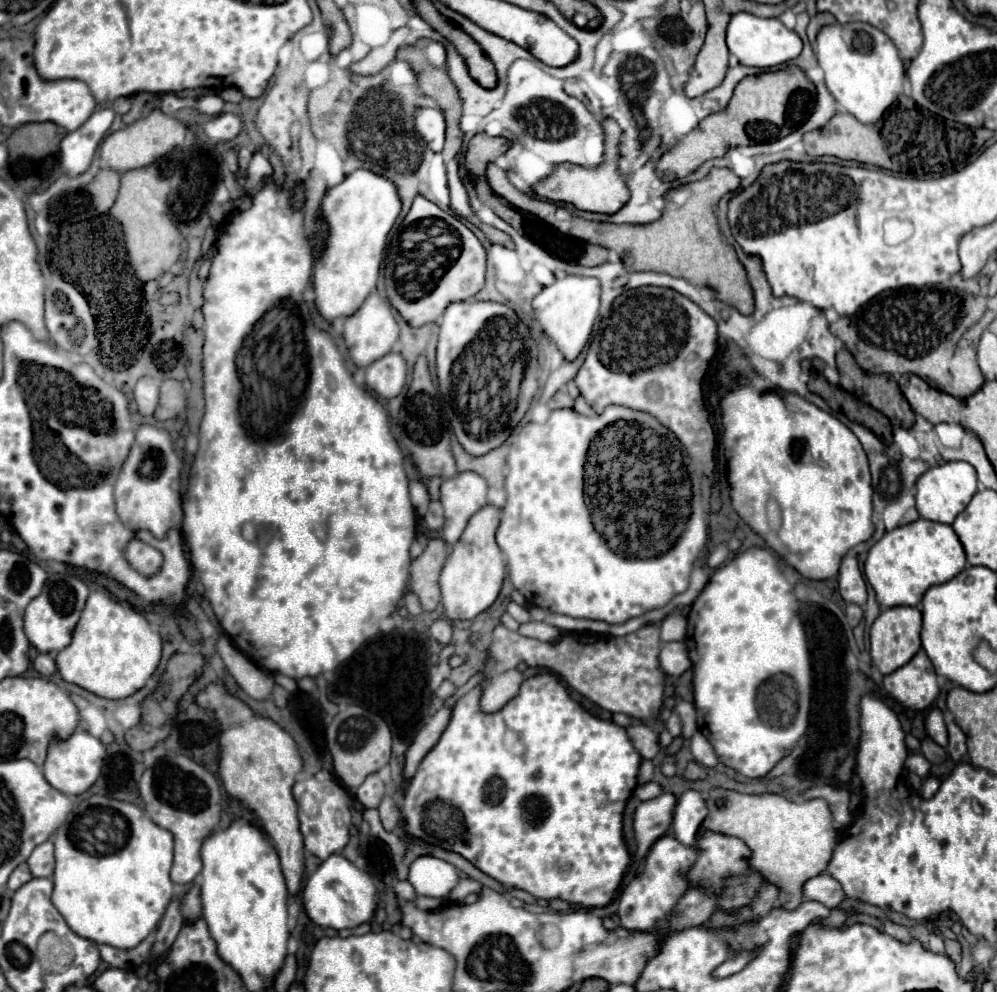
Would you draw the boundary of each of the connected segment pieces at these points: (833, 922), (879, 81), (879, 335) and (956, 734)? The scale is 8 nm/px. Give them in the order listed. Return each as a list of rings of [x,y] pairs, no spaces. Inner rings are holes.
[[[832,908],[832,914],[828,916],[828,918],[824,918],[824,920],[820,920],[820,922],[824,922],[826,926],[840,926],[840,924],[844,924],[848,920],[848,912],[846,910],[842,910],[842,908]]]
[[[848,22],[822,26],[816,34],[814,54],[818,66],[824,70],[826,88],[834,96],[837,114],[850,112],[860,122],[874,124],[902,94],[904,64],[898,56],[898,50],[892,40],[884,36],[884,32],[872,28],[870,24]]]
[[[898,288],[890,292],[882,292],[864,304],[852,318],[838,318],[830,324],[830,332],[840,338],[846,348],[856,358],[858,366],[866,372],[874,374],[916,374],[926,380],[930,386],[940,388],[952,394],[952,374],[950,360],[956,344],[966,328],[970,328],[970,314],[966,314],[966,306],[962,304],[966,298],[940,290],[940,288]]]
[[[950,720],[950,724],[948,724],[948,734],[950,734],[948,752],[954,760],[960,760],[966,754],[966,736],[954,720]]]

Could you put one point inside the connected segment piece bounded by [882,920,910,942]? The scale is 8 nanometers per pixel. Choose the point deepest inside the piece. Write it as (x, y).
(901, 933)

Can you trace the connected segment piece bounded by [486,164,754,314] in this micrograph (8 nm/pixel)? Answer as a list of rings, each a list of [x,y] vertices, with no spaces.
[[[488,164],[486,168],[486,180],[490,188],[508,200],[514,208],[526,210],[562,234],[570,234],[578,240],[598,244],[610,250],[616,250],[622,258],[622,264],[626,270],[650,270],[650,272],[664,272],[676,278],[684,278],[694,286],[706,286],[718,294],[718,300],[734,306],[740,314],[752,314],[754,312],[754,294],[746,278],[746,270],[736,258],[736,252],[730,244],[726,244],[720,236],[714,208],[718,200],[740,186],[740,178],[734,176],[728,168],[712,168],[706,178],[698,182],[688,182],[678,188],[672,188],[666,192],[666,206],[660,216],[660,220],[654,220],[652,224],[608,224],[608,222],[590,222],[584,218],[578,218],[564,210],[560,214],[552,202],[544,202],[538,198],[532,198],[520,190],[516,190],[506,172],[500,170],[496,164]]]

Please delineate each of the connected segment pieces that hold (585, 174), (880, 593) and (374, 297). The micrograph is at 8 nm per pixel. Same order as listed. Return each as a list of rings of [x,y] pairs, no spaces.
[[[606,118],[604,120],[604,160],[602,164],[598,164],[596,168],[582,168],[578,164],[558,164],[550,176],[546,176],[544,180],[536,182],[532,186],[532,190],[542,196],[548,198],[552,202],[570,202],[574,204],[578,210],[588,210],[588,212],[600,212],[600,214],[614,214],[618,212],[630,198],[630,192],[622,180],[622,176],[618,174],[618,142],[620,142],[620,126],[612,120]]]
[[[924,518],[886,532],[870,548],[864,564],[866,578],[876,590],[876,598],[882,608],[916,606],[930,586],[952,580],[964,568],[966,556],[954,528]]]
[[[374,292],[366,298],[366,302],[360,306],[360,310],[356,314],[352,314],[344,320],[346,352],[358,368],[368,366],[368,364],[372,364],[372,360],[380,360],[380,356],[386,356],[388,352],[392,352],[392,346],[398,340],[398,332],[400,332],[400,328],[398,328],[398,322],[394,320],[392,306]]]

